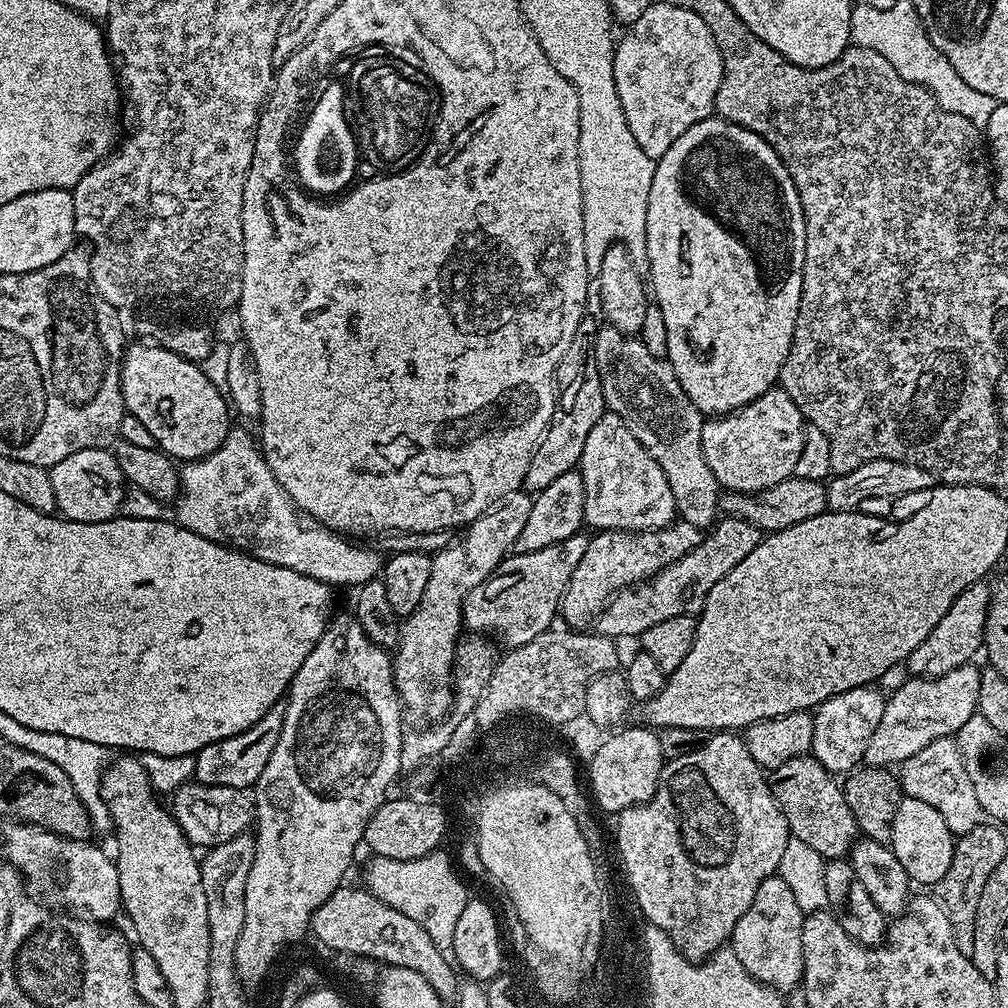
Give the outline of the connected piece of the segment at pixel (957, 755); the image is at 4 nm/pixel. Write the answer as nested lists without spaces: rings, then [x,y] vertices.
[[[955,739],[935,740],[930,742],[930,746],[918,750],[918,754],[906,758],[899,765],[898,779],[904,796],[922,798],[922,802],[934,806],[934,810],[942,814],[953,837],[965,836],[985,819],[982,806],[978,802],[978,794],[974,794],[974,782],[970,782],[970,774]]]

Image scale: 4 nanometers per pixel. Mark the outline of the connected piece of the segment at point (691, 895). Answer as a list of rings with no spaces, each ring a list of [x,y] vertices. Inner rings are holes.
[[[720,730],[705,742],[701,748],[696,748],[693,752],[684,752],[681,756],[676,756],[665,763],[664,769],[658,778],[658,790],[650,802],[639,804],[633,808],[622,810],[615,817],[616,820],[616,852],[620,855],[620,864],[624,867],[624,876],[628,879],[628,884],[632,887],[634,904],[642,907],[648,914],[660,924],[662,928],[667,928],[671,938],[676,940],[679,948],[683,948],[687,957],[693,962],[707,960],[725,947],[731,941],[734,926],[738,926],[738,918],[750,910],[750,902],[754,902],[754,894],[758,894],[758,886],[766,882],[766,878],[777,875],[780,863],[782,862],[782,850],[786,850],[786,842],[790,835],[788,823],[778,806],[778,802],[772,796],[769,777],[765,769],[750,758],[750,750],[746,750],[743,739],[739,735],[728,730]]]

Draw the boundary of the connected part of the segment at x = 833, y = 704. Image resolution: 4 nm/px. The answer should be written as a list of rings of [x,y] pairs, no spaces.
[[[869,686],[846,690],[822,702],[812,712],[814,734],[810,754],[826,771],[847,774],[861,767],[866,746],[870,746],[870,737],[874,735],[874,730],[878,730],[878,722],[884,713],[886,696],[878,689]]]

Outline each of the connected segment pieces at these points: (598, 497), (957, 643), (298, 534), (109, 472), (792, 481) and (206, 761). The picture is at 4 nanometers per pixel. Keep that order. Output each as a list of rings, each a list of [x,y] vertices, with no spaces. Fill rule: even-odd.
[[[604,411],[594,422],[594,430],[586,438],[586,447],[578,465],[586,494],[584,522],[592,530],[602,532],[653,532],[666,528],[677,519],[674,494],[662,474],[662,466],[634,438],[618,418]]]
[[[987,583],[971,584],[942,614],[942,622],[926,634],[926,642],[917,646],[907,658],[906,668],[916,678],[931,678],[950,674],[950,670],[958,670],[958,666],[969,663],[972,655],[981,651],[984,642],[984,627],[986,626],[986,614],[992,605],[992,590]]]
[[[229,427],[222,446],[218,446],[214,454],[204,456],[200,460],[187,461],[179,469],[179,473],[180,495],[174,501],[176,507],[174,520],[186,530],[215,544],[225,544],[227,548],[235,548],[238,552],[247,552],[249,556],[258,558],[262,562],[270,562],[274,566],[286,566],[286,570],[298,570],[298,574],[306,574],[329,586],[337,586],[336,584],[359,586],[381,575],[381,553],[371,547],[359,548],[356,545],[359,543],[345,538],[339,532],[333,532],[316,520],[301,515],[288,496],[287,490],[280,485],[278,478],[274,478],[270,466],[264,461],[264,453],[258,447],[253,433],[251,436],[246,429]]]
[[[107,448],[78,450],[70,458],[62,458],[49,471],[48,477],[54,486],[54,498],[59,515],[74,522],[102,522],[113,519],[124,501],[126,481],[115,455]]]
[[[794,474],[778,482],[778,486],[770,486],[761,492],[725,491],[720,498],[720,512],[724,516],[742,518],[753,524],[755,528],[759,528],[764,534],[781,532],[790,526],[798,526],[798,522],[806,522],[806,518],[814,518],[827,508],[827,487],[819,480],[798,478]]]
[[[276,704],[254,726],[242,730],[216,744],[208,744],[203,750],[195,753],[195,783],[206,786],[230,786],[231,788],[251,789],[258,782],[262,770],[266,770],[266,762],[270,762],[270,754],[274,754],[274,746],[278,746],[278,734],[282,734],[284,721],[284,704]]]

